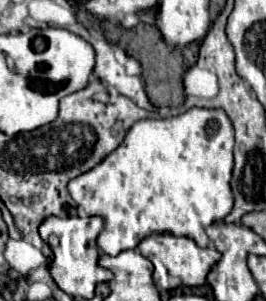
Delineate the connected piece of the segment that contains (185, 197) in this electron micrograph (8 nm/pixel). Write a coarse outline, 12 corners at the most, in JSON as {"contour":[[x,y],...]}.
{"contour":[[222,109],[144,119],[68,183],[106,255],[208,247],[234,207]]}

